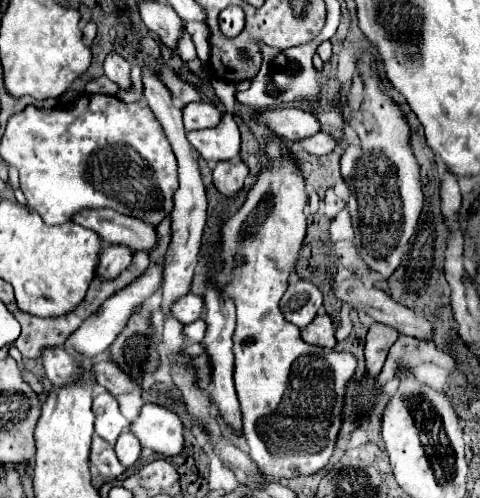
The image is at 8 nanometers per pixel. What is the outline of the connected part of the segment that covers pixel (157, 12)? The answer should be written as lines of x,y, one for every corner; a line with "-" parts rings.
140,2
142,22
148,26
154,36
174,54
178,56
178,40
184,30
184,20
164,2

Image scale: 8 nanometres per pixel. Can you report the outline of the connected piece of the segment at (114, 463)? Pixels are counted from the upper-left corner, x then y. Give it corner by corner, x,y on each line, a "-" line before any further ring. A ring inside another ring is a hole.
100,436
92,438
92,454
90,454
90,462
98,468
98,472
106,478
118,478
126,472
124,464
120,464
114,448
102,440

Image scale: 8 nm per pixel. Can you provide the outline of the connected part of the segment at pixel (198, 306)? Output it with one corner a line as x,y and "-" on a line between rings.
188,294
184,298
180,298
174,306
172,306
172,314
182,322
182,324
192,324
202,316
204,310
204,300
198,294

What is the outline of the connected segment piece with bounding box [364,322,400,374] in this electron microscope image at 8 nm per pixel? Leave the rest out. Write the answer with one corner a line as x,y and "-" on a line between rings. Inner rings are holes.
374,322
368,330
368,336
366,336
366,366
370,370
370,374
380,374
382,366
384,366
384,360
386,360
386,354
390,350
390,346
396,342
400,334
394,330
394,328
388,328
380,322

